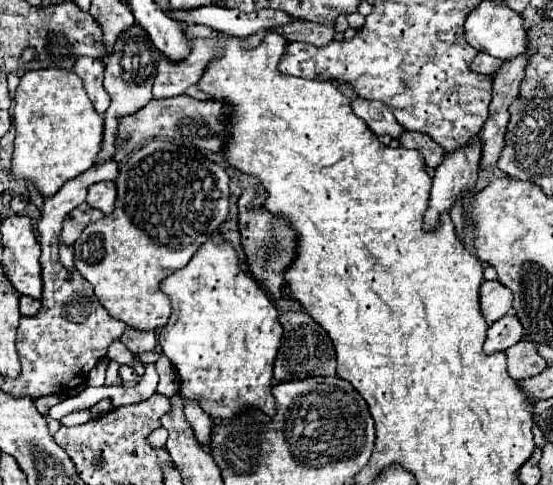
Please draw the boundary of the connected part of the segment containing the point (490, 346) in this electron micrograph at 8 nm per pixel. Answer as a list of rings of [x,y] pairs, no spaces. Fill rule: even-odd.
[[[506,315],[494,321],[488,329],[488,337],[484,343],[486,353],[496,353],[496,351],[506,351],[510,345],[518,343],[524,337],[524,329],[518,321],[516,315]]]

